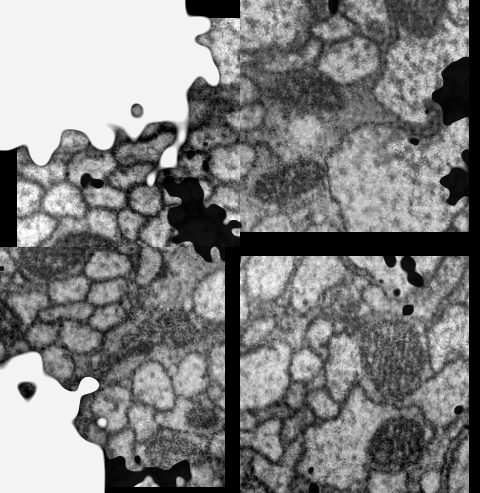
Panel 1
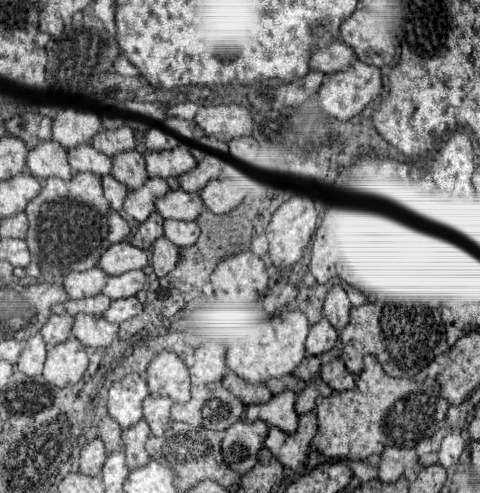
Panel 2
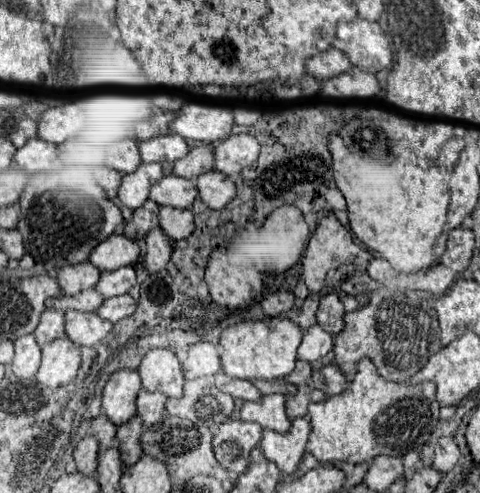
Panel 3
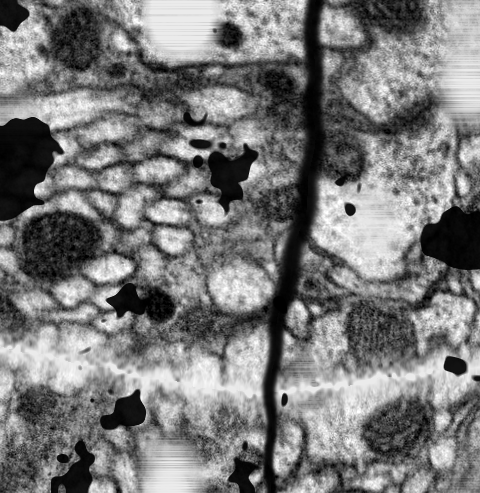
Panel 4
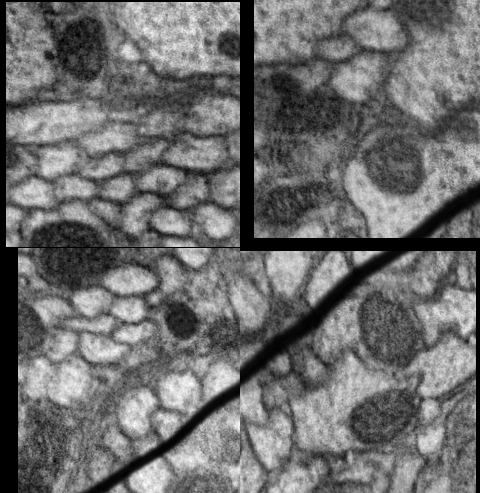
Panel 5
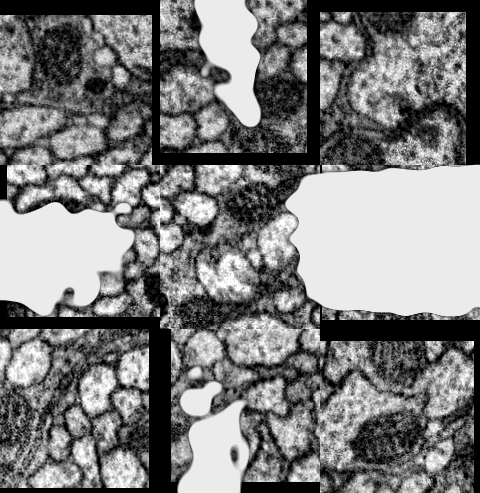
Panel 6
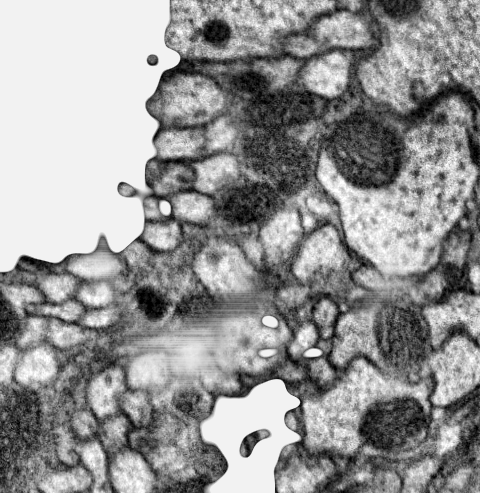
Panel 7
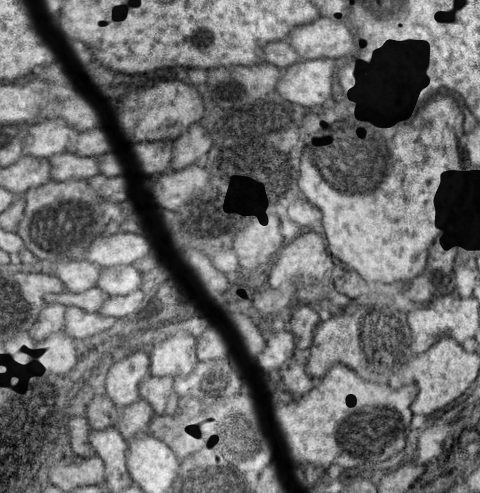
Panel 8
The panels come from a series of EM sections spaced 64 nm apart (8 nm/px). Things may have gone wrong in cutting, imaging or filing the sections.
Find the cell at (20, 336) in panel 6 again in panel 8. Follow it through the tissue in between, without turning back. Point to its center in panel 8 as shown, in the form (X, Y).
(53, 316)

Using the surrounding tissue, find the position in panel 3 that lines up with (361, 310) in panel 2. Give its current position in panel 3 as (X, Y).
(356, 317)

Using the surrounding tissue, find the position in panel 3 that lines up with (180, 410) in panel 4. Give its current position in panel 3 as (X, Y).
(158, 399)

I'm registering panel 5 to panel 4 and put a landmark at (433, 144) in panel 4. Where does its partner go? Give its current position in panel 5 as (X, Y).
(479, 156)

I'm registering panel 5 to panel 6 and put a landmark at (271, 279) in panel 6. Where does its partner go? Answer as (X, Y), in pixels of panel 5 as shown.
(280, 303)

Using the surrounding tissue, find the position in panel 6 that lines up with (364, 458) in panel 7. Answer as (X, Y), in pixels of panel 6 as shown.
(357, 470)

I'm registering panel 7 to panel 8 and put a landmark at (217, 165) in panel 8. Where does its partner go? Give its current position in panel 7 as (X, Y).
(242, 153)

